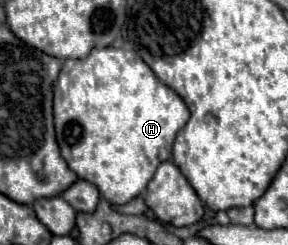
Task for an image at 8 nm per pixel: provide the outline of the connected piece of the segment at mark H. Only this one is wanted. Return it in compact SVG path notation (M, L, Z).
M94 48L82 60L64 60L54 86L54 124L62 158L78 178L98 186L110 204L126 204L146 190L156 168L172 158L176 134L186 126L190 112L184 100L162 84L136 52Z

